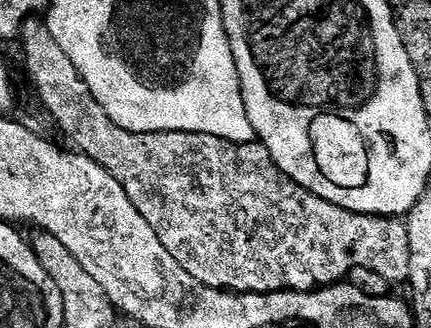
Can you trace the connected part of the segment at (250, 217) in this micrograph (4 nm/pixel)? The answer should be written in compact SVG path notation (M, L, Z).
M39 18L26 20L21 33L22 40L23 60L27 63L27 76L35 86L35 92L39 95L44 110L51 115L52 122L63 131L64 138L71 143L68 145L89 157L93 162L97 162L97 166L101 166L110 176L117 178L117 182L121 182L125 194L129 194L129 202L133 202L133 206L137 206L137 214L141 214L141 218L145 218L145 222L149 222L149 226L153 226L153 234L157 234L157 238L161 238L161 246L165 246L165 250L169 250L169 254L173 254L173 258L177 258L178 264L183 269L189 270L189 274L193 274L193 278L197 278L197 282L210 288L219 288L223 292L314 292L340 283L344 278L350 277L351 271L355 268L374 270L376 274L381 274L386 280L392 282L409 281L409 230L402 219L394 216L366 216L360 212L350 212L341 206L333 206L333 202L325 202L325 198L317 198L317 194L305 190L297 182L293 182L293 178L286 176L273 162L267 147L258 142L238 144L204 132L130 132L125 130L121 126L117 126L117 122L113 122L113 118L109 118L109 114L105 114L105 110L99 105L97 98L93 98L89 86L83 81L77 70L77 66L73 66L73 58L69 58L69 54L65 54L65 50L61 50L57 38L53 38L47 23Z

